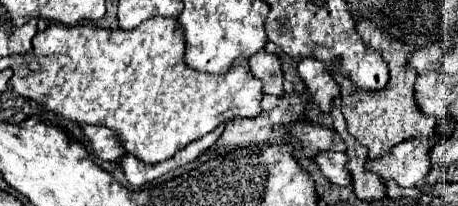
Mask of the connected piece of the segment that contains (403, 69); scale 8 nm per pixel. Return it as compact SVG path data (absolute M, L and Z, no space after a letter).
M360 20L356 30L370 48L374 48L382 54L384 62L390 68L390 82L384 90L380 90L376 94L366 94L366 92L354 90L354 86L350 86L350 80L342 78L342 76L336 76L336 84L340 86L342 114L346 118L348 132L352 132L354 138L368 148L370 160L378 160L378 158L390 156L392 148L398 146L400 142L406 142L406 140L418 138L418 136L426 136L426 138L434 136L434 120L426 118L424 114L418 114L418 110L414 106L412 88L416 82L416 70L412 70L408 64L412 48L408 44L404 44L402 40L394 38L390 34L390 30L380 28L380 26L372 24L370 20Z

